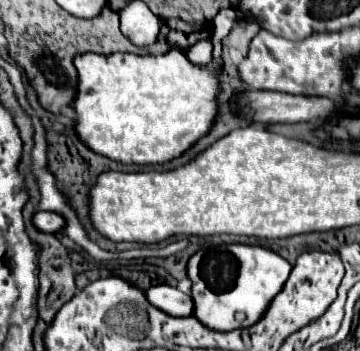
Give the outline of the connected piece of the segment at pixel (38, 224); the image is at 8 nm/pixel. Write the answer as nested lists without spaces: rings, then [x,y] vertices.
[[[35,212],[33,214],[33,226],[45,234],[53,234],[59,232],[63,228],[61,224],[61,216],[57,216],[55,212]]]

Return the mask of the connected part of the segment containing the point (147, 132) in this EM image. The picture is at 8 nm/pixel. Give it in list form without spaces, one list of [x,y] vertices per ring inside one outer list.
[[[232,8],[221,9],[213,19],[212,37],[214,42],[213,62],[207,66],[191,64],[183,51],[174,49],[165,54],[127,54],[115,52],[109,56],[103,54],[77,54],[75,68],[77,68],[77,94],[71,102],[73,110],[77,112],[75,130],[77,138],[89,146],[95,154],[111,158],[123,164],[161,164],[175,156],[181,156],[193,142],[205,136],[213,124],[217,102],[215,94],[219,90],[217,84],[217,68],[221,66],[221,39],[226,37],[238,21],[237,11]]]

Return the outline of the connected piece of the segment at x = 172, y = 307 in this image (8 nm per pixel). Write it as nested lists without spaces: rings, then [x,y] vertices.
[[[159,284],[145,290],[147,302],[151,302],[155,308],[171,314],[171,316],[189,316],[193,312],[193,302],[189,294],[179,292],[173,286]]]

